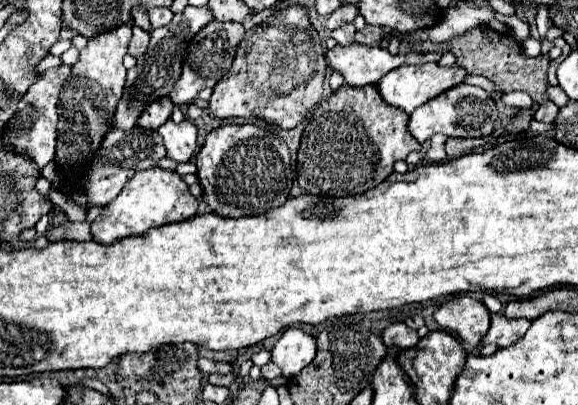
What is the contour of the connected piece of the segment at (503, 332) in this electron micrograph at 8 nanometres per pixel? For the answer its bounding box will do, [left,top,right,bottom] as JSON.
[483,313,531,347]

